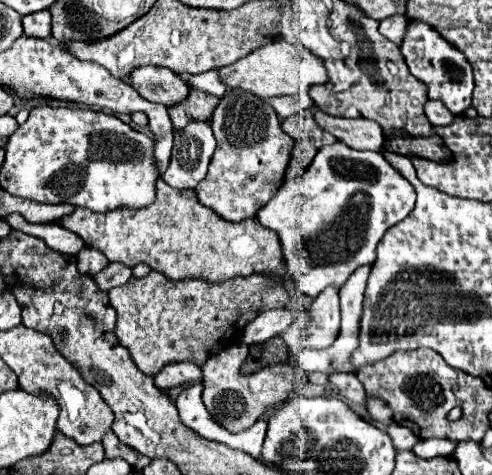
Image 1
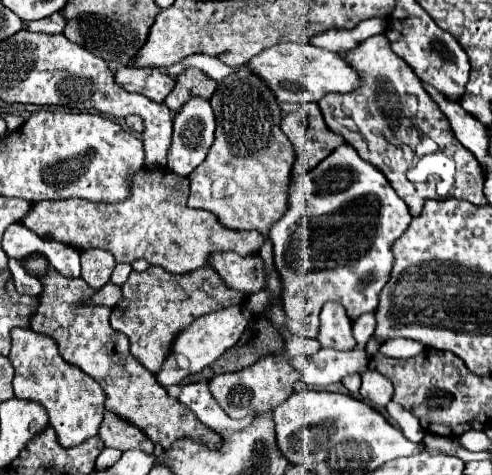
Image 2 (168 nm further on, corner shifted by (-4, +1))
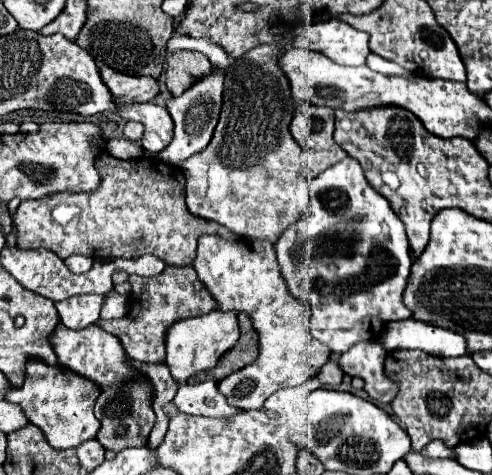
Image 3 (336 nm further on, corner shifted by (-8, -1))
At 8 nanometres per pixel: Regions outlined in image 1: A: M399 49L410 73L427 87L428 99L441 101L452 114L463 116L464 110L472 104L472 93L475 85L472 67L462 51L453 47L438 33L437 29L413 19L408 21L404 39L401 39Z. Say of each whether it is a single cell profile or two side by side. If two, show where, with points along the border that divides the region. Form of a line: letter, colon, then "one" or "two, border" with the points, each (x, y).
A: one

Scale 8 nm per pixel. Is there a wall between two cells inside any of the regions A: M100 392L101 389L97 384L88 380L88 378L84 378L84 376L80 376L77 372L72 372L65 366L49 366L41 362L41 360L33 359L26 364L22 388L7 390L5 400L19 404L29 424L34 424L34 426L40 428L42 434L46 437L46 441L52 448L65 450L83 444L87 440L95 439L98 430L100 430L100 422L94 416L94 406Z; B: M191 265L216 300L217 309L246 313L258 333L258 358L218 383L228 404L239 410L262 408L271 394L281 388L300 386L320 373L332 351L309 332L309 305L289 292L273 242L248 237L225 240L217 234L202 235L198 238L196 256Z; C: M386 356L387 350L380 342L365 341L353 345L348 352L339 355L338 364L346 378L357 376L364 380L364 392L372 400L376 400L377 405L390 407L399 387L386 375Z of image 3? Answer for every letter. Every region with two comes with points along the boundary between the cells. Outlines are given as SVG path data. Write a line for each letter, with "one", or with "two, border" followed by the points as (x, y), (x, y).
A: one
B: one
C: one

